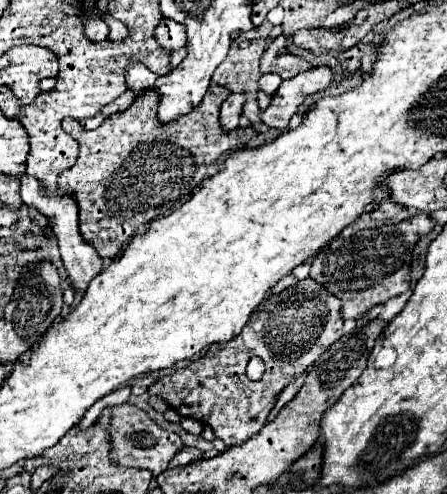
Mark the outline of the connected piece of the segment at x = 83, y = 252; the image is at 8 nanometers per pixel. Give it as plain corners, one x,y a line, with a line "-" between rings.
24,175
22,179
22,201
26,205
32,205
36,207
42,215
46,215
52,223
52,231
54,231
54,237
58,239
58,245
60,245
60,253
62,253
62,261
64,261
64,267
66,267
66,273
68,273
68,279
74,287
74,291
78,295
84,295
84,291
88,289
88,283
102,271
102,259
100,255
96,253
96,249
86,243
82,237
80,237
80,231
78,231
78,205
76,205
76,199
68,193
60,193
60,189
56,189
54,193
42,193
42,185
38,185
38,181
30,175

